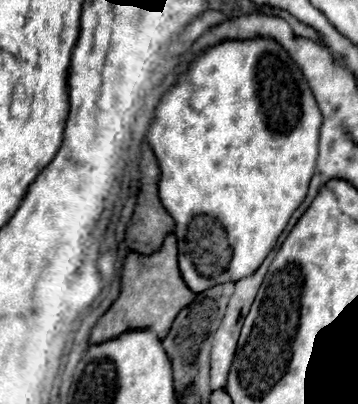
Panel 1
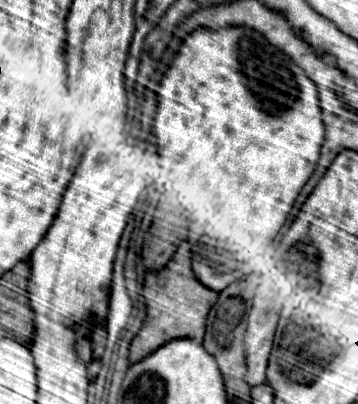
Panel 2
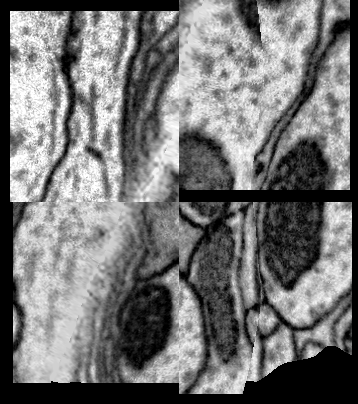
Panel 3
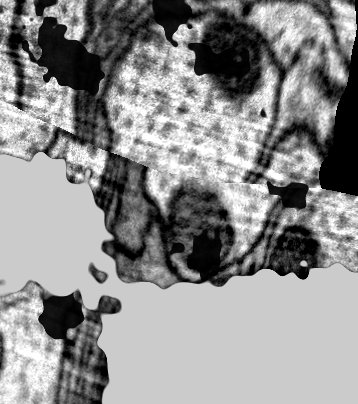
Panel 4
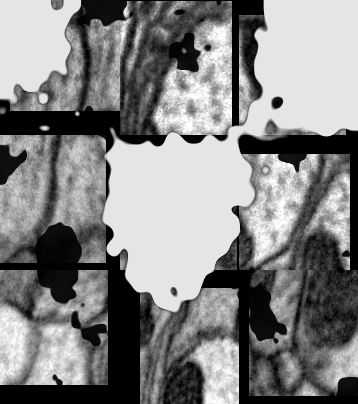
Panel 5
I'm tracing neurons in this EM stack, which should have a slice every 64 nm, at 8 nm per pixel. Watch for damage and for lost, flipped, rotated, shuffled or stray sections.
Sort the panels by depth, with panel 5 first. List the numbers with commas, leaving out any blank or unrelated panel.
5, 2, 1, 4, 3

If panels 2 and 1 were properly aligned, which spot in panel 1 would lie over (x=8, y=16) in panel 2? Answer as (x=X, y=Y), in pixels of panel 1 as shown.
(x=21, y=36)

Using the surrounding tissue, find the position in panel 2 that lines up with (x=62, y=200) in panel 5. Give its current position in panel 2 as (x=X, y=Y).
(x=64, y=227)

